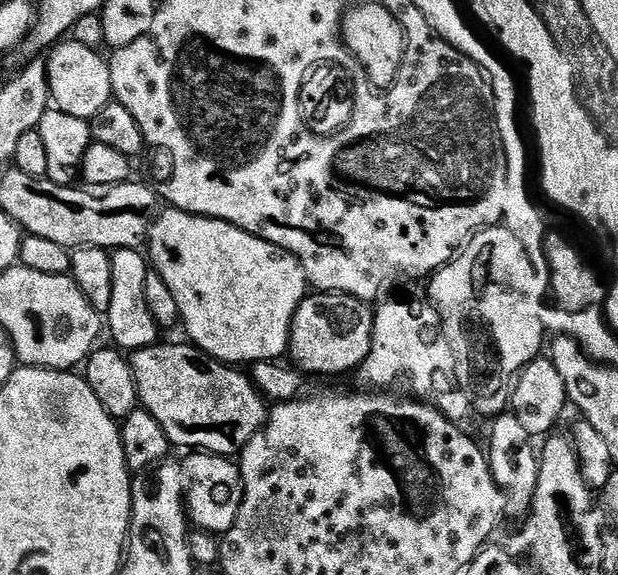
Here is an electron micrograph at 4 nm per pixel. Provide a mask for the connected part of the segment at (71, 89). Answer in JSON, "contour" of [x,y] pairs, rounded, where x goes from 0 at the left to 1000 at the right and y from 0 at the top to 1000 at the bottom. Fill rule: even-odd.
{"contour":[[[104,70],[100,75],[91,77],[81,87],[83,101],[74,101],[76,115],[76,153],[79,157],[81,174],[86,177],[87,188],[105,200],[121,202],[131,210],[146,212],[159,205],[170,184],[181,181],[183,163],[180,160],[180,122],[170,117],[170,106],[154,94],[155,87],[149,80],[136,75],[133,70],[112,71]]]}

